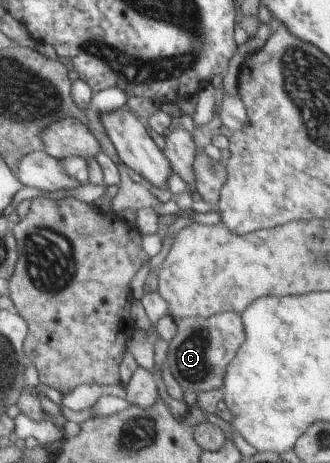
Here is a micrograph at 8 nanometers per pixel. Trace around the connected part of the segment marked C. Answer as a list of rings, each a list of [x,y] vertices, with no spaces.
[[[222,312],[212,317],[185,317],[176,322],[177,332],[168,342],[165,365],[183,391],[196,393],[221,389],[227,365],[245,340],[240,314]]]

